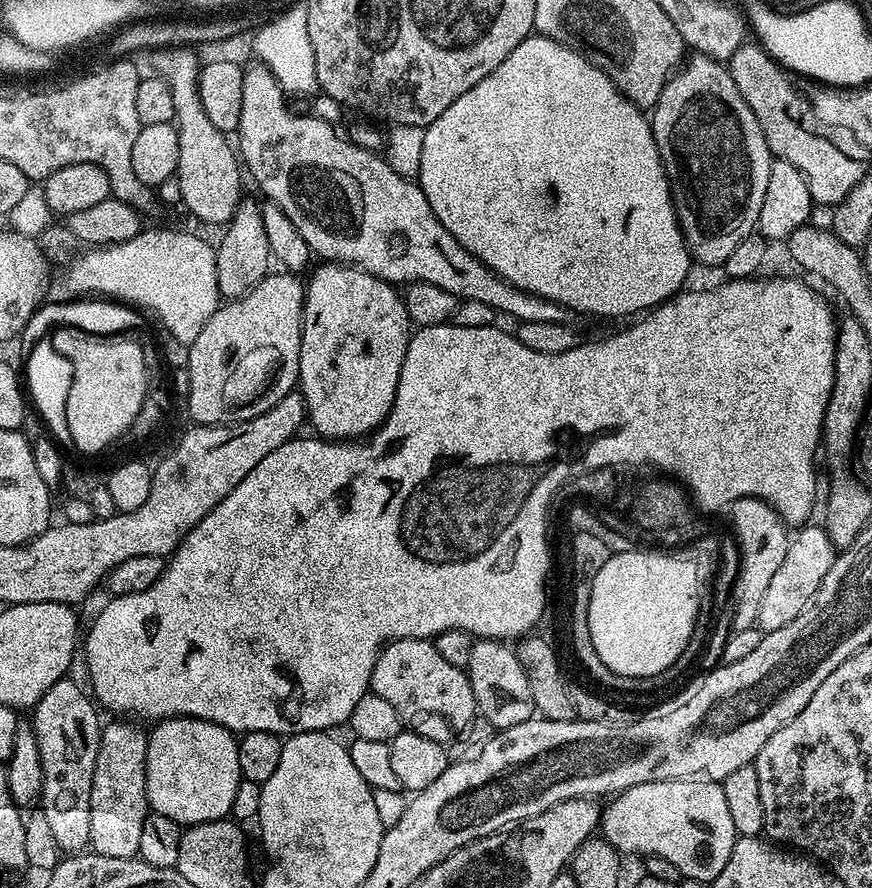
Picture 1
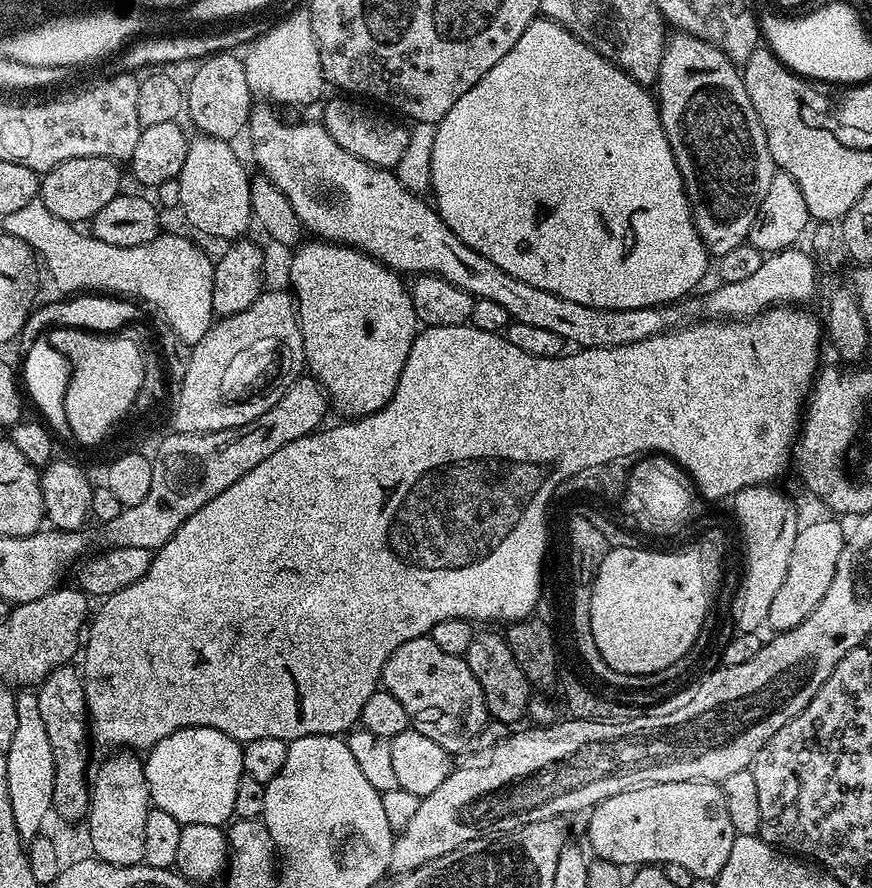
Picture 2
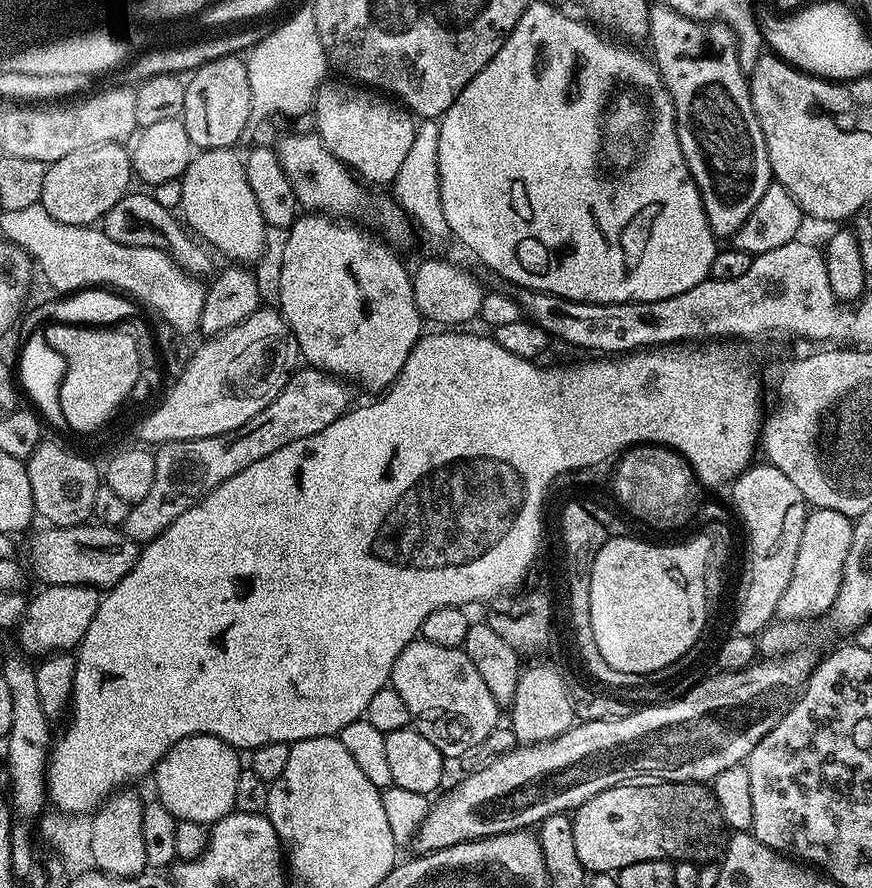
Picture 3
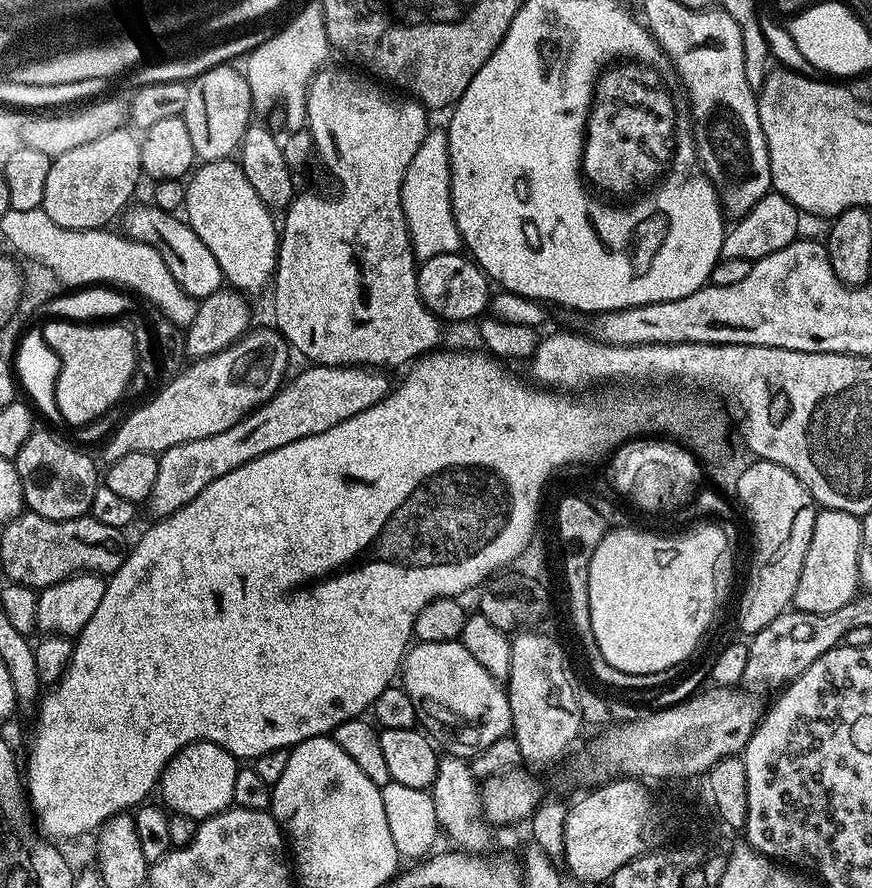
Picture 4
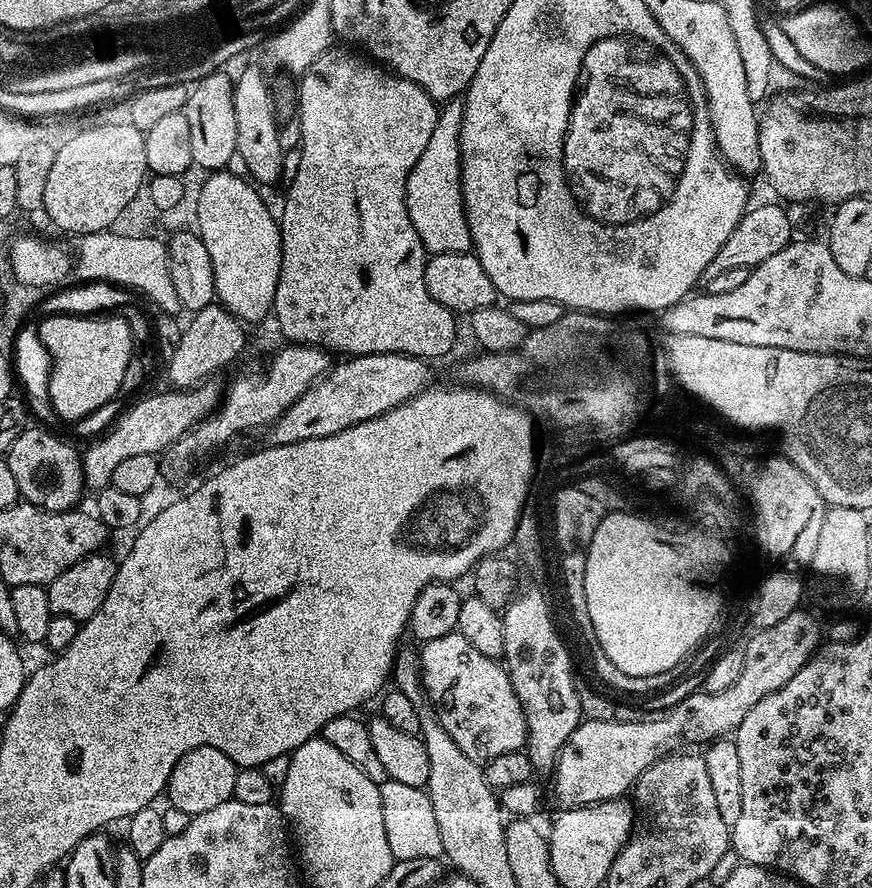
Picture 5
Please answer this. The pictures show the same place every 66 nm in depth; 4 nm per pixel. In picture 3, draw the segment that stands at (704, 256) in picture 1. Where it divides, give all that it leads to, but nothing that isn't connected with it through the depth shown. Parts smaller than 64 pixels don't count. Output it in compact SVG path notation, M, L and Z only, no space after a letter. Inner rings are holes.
M658 2L653 3L650 7L648 35L650 45L652 44L652 52L650 51L651 59L654 61L655 67L660 69L660 76L664 80L664 85L668 87L668 92L672 96L672 101L674 102L678 142L682 146L682 154L686 158L686 166L690 170L690 174L694 178L694 182L700 191L702 206L706 210L706 218L710 222L714 235L718 238L724 238L724 236L725 238L731 238L735 236L736 232L743 226L746 222L746 218L750 218L750 214L754 210L754 206L758 206L762 194L766 194L768 187L774 183L770 158L766 154L766 142L762 138L762 126L758 126L758 118L754 114L754 106L750 102L748 78L740 65L740 45L736 42L736 35L732 33L732 29L726 24L691 20L682 14L678 14L678 10L670 10L670 6L662 6Z

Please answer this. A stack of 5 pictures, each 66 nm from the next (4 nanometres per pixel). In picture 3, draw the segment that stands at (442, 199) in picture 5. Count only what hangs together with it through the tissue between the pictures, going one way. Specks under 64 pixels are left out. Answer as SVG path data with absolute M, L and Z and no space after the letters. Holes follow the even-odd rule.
M420 126L416 129L414 146L410 146L402 166L398 166L398 174L390 185L391 195L397 204L404 209L405 216L428 240L440 244L449 239L450 233L446 226L446 214L442 214L442 194L438 178L438 134L439 127Z

